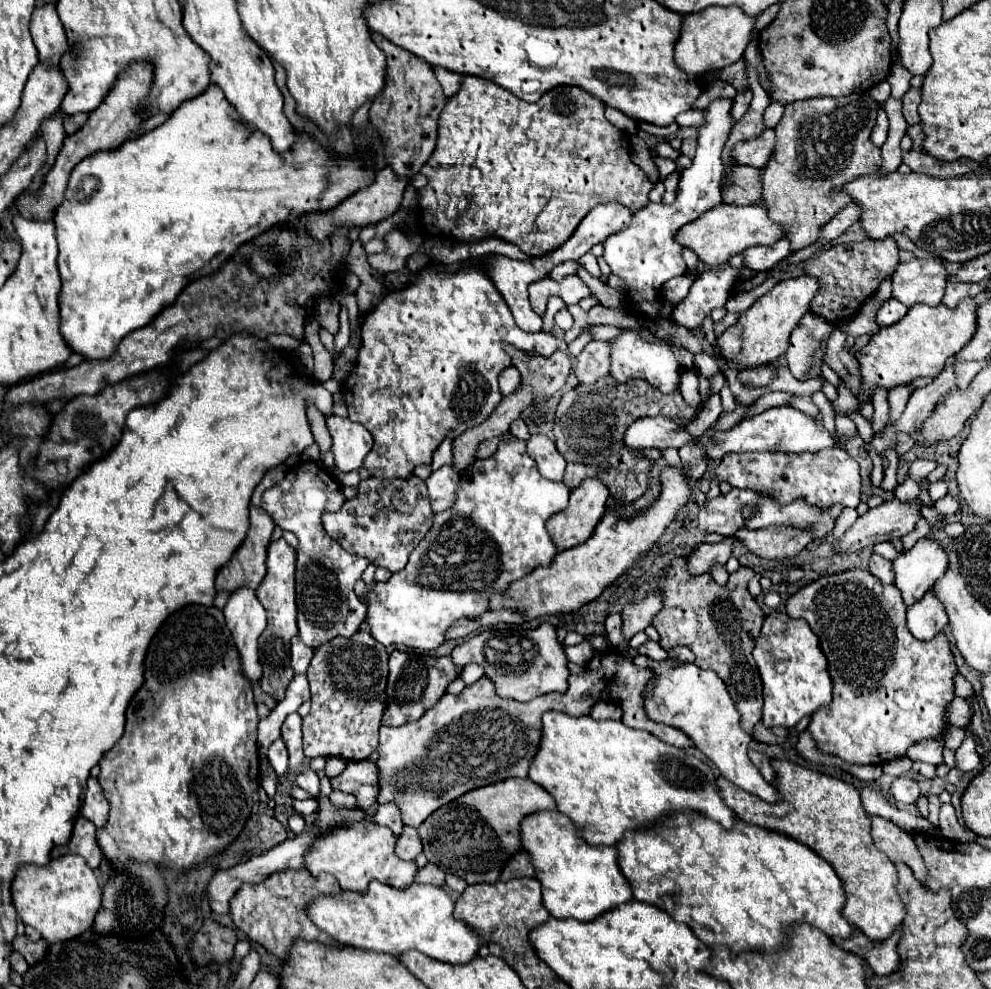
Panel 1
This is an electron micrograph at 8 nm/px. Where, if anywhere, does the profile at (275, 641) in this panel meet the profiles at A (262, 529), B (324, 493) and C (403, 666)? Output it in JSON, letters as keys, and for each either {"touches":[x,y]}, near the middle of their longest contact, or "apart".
{"A":{"touches":[265,565]},"B":{"touches":[295,592]},"C":"apart"}

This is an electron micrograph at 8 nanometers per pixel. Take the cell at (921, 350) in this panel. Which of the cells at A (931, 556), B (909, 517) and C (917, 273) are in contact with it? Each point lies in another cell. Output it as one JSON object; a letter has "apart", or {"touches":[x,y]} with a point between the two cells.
{"A":"apart","B":"apart","C":{"touches":[925,304]}}

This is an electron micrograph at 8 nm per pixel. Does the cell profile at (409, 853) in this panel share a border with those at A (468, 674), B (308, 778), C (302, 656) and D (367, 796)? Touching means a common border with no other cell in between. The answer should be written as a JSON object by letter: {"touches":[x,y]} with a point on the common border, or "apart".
{"A":"apart","B":"apart","C":"apart","D":"apart"}

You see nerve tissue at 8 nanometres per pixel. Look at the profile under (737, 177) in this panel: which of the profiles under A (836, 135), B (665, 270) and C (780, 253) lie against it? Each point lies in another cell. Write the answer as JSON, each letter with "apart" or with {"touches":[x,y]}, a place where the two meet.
{"A":{"touches":[760,185]},"B":{"touches":[720,194]},"C":"apart"}

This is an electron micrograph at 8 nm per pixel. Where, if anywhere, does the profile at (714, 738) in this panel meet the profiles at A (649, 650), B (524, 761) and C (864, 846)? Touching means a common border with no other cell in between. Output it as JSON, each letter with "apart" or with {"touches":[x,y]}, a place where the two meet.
{"A":{"touches":[649,658]},"B":{"touches":[665,724]},"C":{"touches":[752,793]}}

